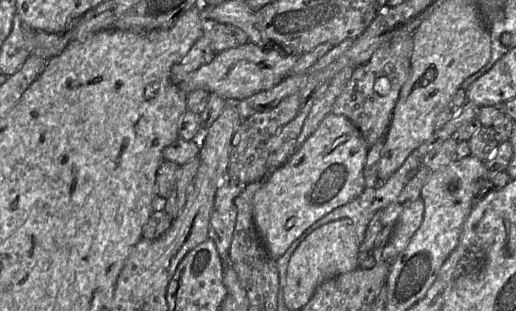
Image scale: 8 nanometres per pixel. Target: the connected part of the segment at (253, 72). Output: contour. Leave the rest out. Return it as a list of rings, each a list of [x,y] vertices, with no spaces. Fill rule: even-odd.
[[[248,41],[240,46],[217,53],[210,63],[190,73],[178,84],[178,87],[185,94],[196,89],[205,89],[228,102],[237,102],[277,85],[290,73],[299,57],[286,53],[277,44],[259,46]]]

